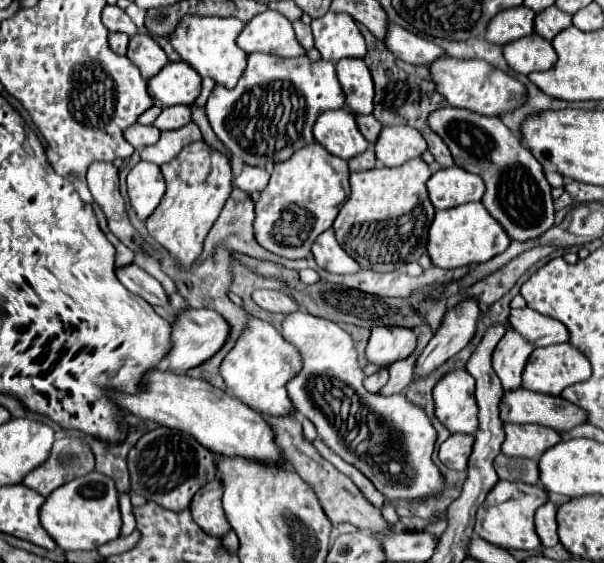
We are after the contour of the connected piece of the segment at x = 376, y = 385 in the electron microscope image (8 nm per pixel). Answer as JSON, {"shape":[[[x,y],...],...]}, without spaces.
{"shape":[[[387,368],[379,370],[379,372],[365,378],[365,390],[367,392],[379,392],[387,384],[387,380],[389,380],[389,370]]]}

